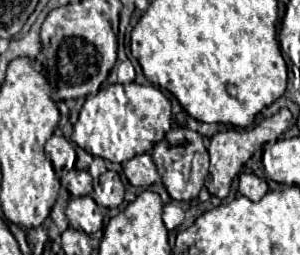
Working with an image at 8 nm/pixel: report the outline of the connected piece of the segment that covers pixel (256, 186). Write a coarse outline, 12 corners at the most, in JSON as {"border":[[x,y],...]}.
{"border":[[253,172],[239,176],[239,194],[259,202],[267,182]]}

